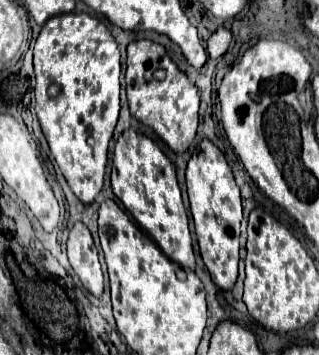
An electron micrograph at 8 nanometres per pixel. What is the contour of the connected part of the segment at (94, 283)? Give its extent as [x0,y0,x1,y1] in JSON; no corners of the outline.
[67,222,103,296]

